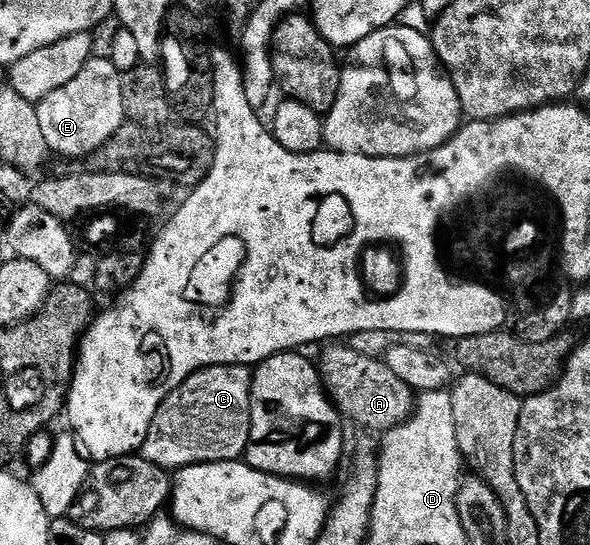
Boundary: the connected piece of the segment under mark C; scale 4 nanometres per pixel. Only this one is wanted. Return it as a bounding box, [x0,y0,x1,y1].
[140,365,252,471]

